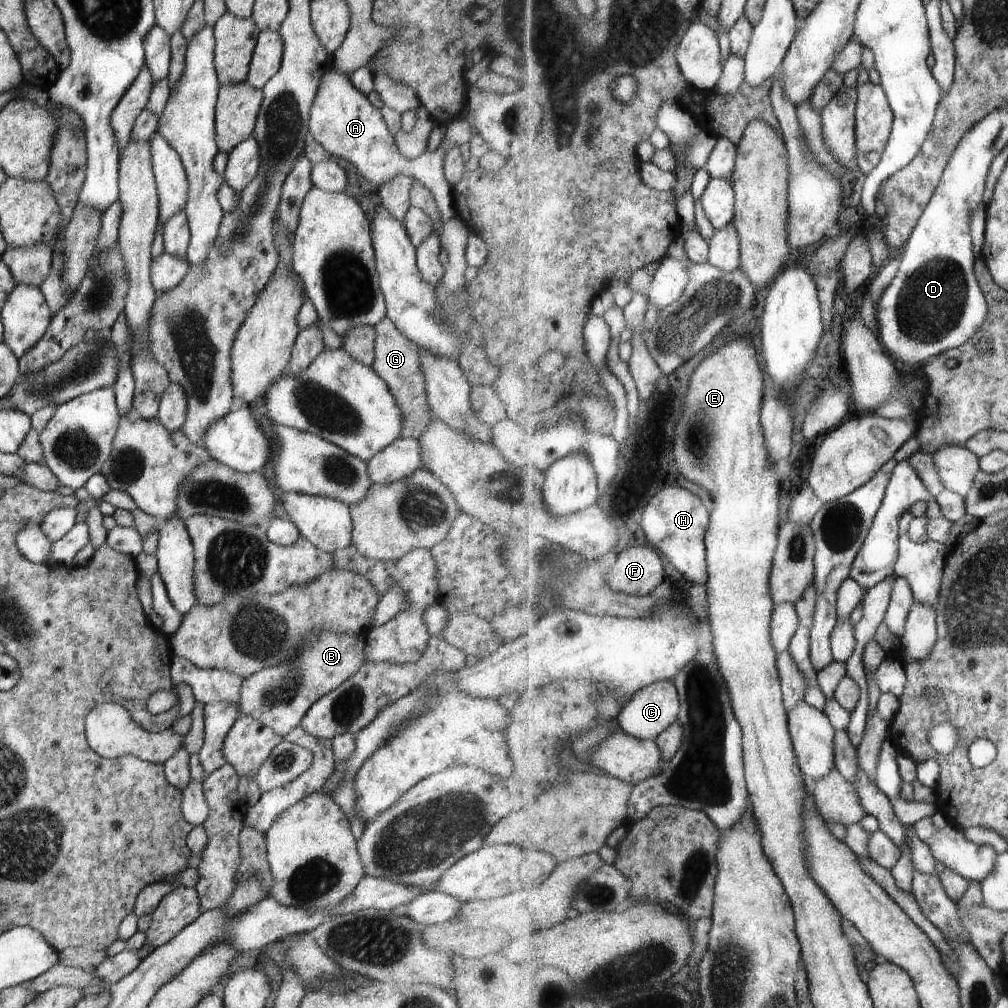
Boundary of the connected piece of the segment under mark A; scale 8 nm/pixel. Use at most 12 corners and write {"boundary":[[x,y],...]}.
{"boundary":[[330,64],[307,130],[374,186],[400,174],[432,192],[457,217],[442,162],[474,132],[447,125],[434,152],[408,160],[381,111]]}

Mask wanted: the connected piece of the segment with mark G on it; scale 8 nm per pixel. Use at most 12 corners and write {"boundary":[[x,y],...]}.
{"boundary":[[384,317],[372,370],[402,414],[400,439],[434,417],[420,352]]}

